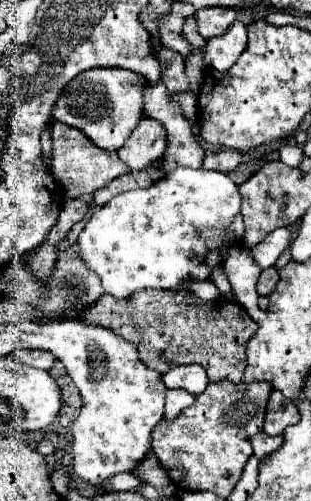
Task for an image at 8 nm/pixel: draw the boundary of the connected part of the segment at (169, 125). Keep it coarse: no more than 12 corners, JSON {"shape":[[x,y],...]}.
{"shape":[[148,82],[144,116],[166,130],[160,172],[200,168],[202,142],[168,88]]}

